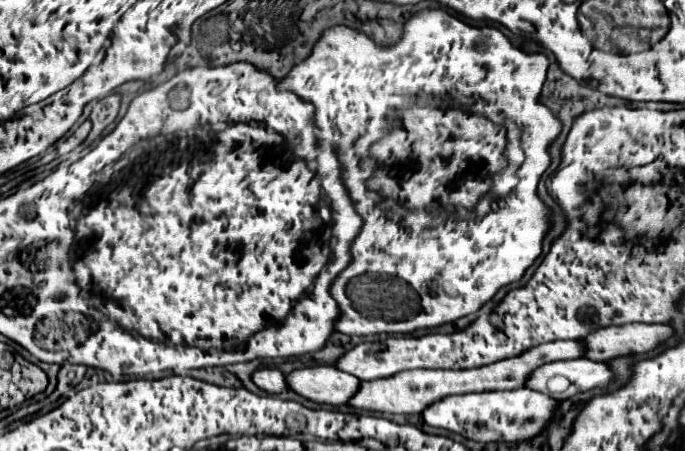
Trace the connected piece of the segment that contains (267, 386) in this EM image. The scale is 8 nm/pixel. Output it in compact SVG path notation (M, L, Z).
M259 369L253 373L253 381L259 389L267 393L283 393L287 391L287 379L279 369Z

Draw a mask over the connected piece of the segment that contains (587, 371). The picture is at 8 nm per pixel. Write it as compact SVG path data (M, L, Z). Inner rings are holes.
M571 359L571 361L561 361L561 363L547 363L545 367L539 367L533 373L533 379L529 379L529 389L549 393L547 381L555 375L563 375L569 379L569 389L559 393L557 399L569 399L573 395L607 387L613 379L615 373L607 363L601 361L591 361L591 359Z

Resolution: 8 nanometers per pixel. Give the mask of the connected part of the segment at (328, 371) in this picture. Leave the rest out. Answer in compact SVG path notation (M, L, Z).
M307 367L287 375L289 387L305 399L321 405L347 405L361 381L337 367Z

